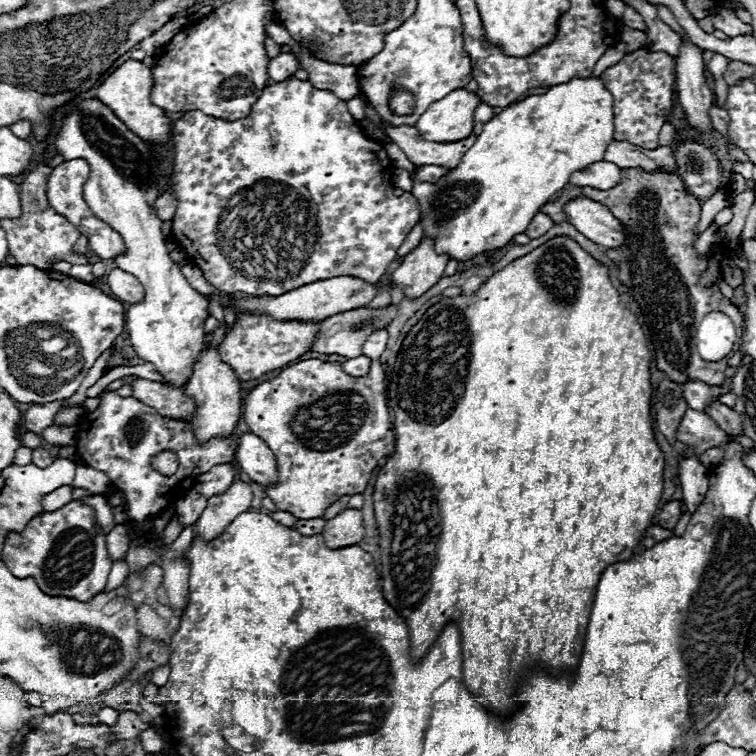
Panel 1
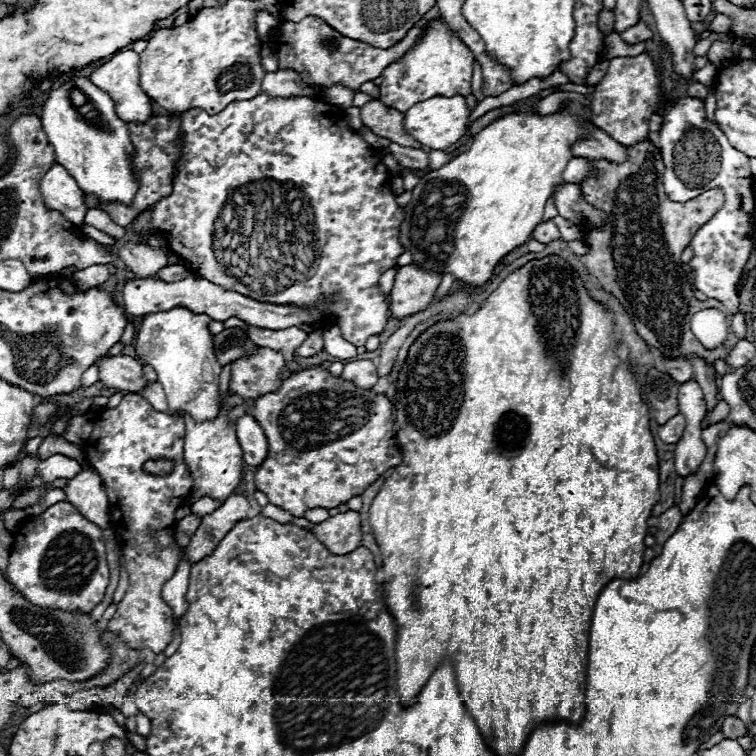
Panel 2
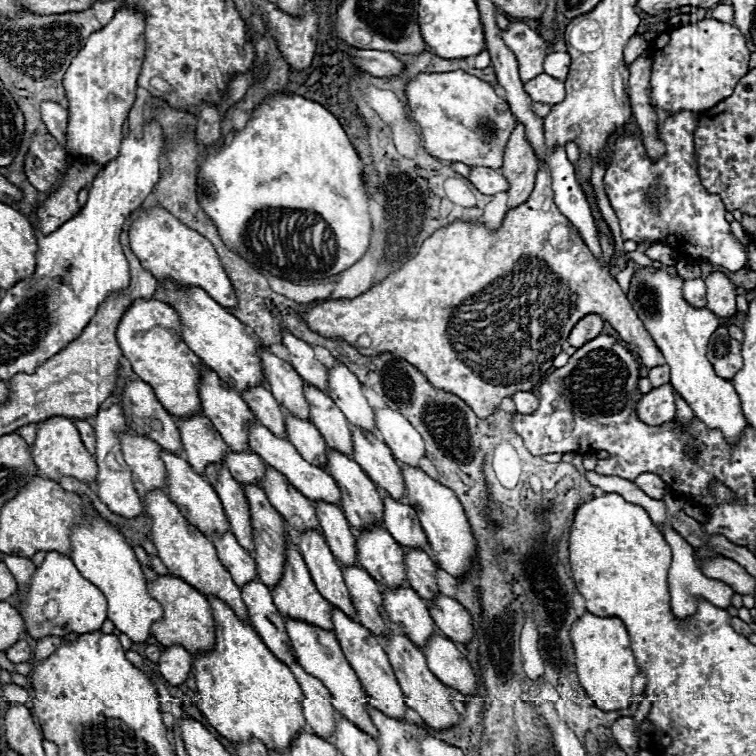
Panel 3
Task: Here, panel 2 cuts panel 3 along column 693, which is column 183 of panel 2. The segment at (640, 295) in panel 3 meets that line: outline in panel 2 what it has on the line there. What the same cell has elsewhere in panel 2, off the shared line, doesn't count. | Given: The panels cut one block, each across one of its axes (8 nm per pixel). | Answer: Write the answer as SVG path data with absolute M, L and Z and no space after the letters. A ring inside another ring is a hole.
M174 306L166 312L146 314L136 330L136 356L156 370L156 380L162 384L170 410L186 410L196 420L208 420L218 414L218 374L220 364L214 354L212 334L208 330L212 318L194 314L184 306Z

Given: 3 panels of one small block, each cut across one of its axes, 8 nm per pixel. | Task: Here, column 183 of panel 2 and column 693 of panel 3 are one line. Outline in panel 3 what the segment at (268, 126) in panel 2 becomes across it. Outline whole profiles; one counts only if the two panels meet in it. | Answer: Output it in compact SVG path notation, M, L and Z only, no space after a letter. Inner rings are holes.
M676 112L664 120L658 132L666 144L666 154L658 162L652 162L646 156L640 134L618 136L610 164L606 168L604 190L608 194L610 206L618 216L624 240L642 242L646 238L652 242L662 242L684 258L706 258L716 266L736 272L746 266L746 252L742 244L738 244L730 234L730 224L724 220L726 208L720 196L708 194L696 172L694 130L698 116L698 112ZM656 184L666 188L666 196L658 208L646 202L646 192Z

